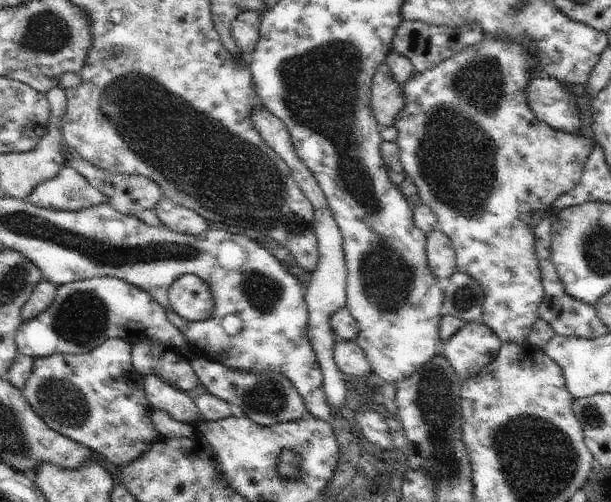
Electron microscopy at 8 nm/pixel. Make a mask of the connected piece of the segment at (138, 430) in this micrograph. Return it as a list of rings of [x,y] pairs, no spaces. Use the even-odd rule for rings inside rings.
[[[112,338],[85,354],[36,358],[22,391],[35,414],[51,430],[100,453],[122,469],[160,438],[143,390],[145,381],[131,362],[132,348],[126,340]]]

